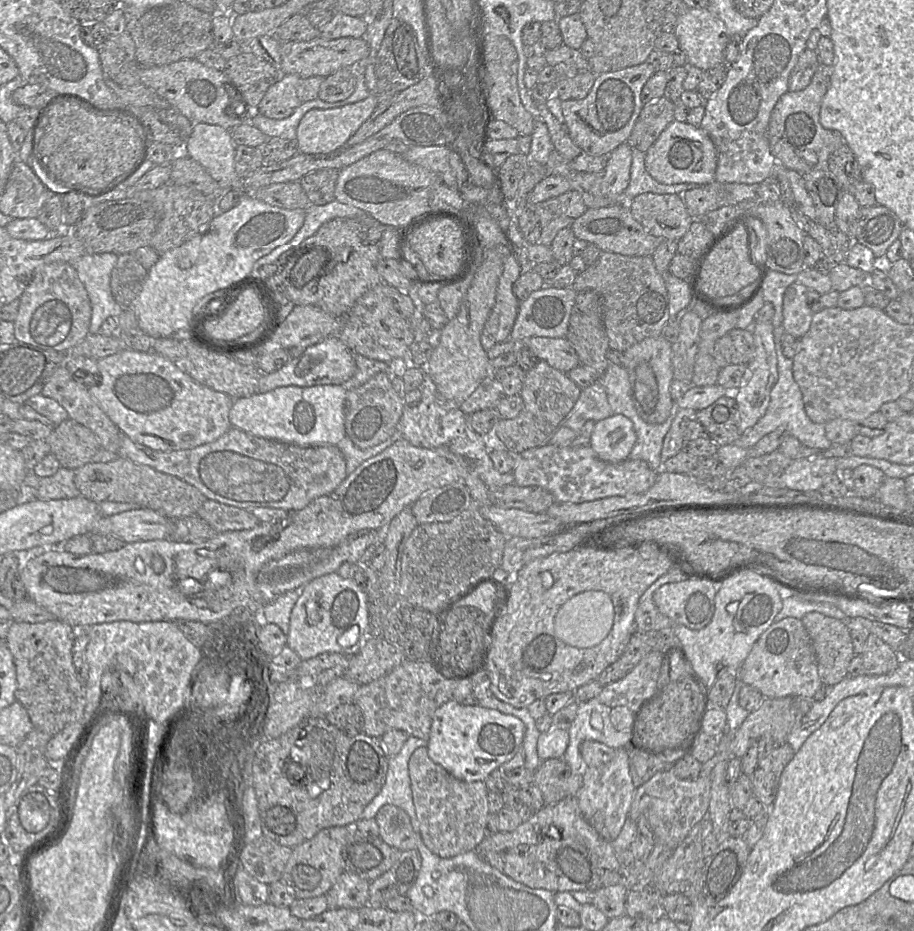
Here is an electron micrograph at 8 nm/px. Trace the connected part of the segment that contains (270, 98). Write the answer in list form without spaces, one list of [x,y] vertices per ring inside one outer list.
[[[281,74],[278,81],[267,89],[255,112],[272,119],[290,116],[302,103],[297,96],[300,79],[296,74]]]

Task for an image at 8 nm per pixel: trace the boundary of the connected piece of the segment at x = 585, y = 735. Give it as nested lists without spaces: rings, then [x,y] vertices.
[[[598,697],[578,703],[576,717],[567,730],[569,743],[563,755],[563,760],[574,772],[582,775],[587,768],[580,753],[584,741],[600,742],[613,749],[627,748],[629,732],[614,728],[609,718],[610,711],[611,708],[601,703]]]

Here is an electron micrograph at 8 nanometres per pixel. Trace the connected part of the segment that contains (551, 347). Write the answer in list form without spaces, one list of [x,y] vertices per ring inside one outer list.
[[[534,336],[528,338],[524,345],[534,353],[539,360],[546,361],[551,367],[567,373],[580,365],[579,357],[564,338]]]

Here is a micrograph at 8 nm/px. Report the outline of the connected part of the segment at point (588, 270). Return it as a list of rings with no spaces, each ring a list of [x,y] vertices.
[[[602,251],[593,265],[586,267],[583,272],[576,275],[571,287],[576,292],[594,290],[601,295],[602,318],[609,347],[621,353],[645,338],[660,336],[662,328],[669,320],[667,288],[663,276],[655,268],[651,256],[625,256]]]

